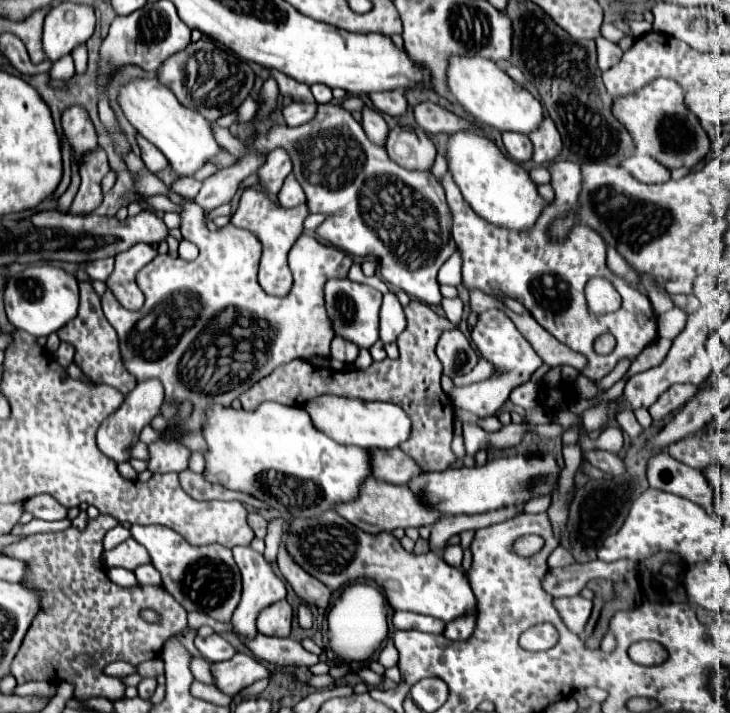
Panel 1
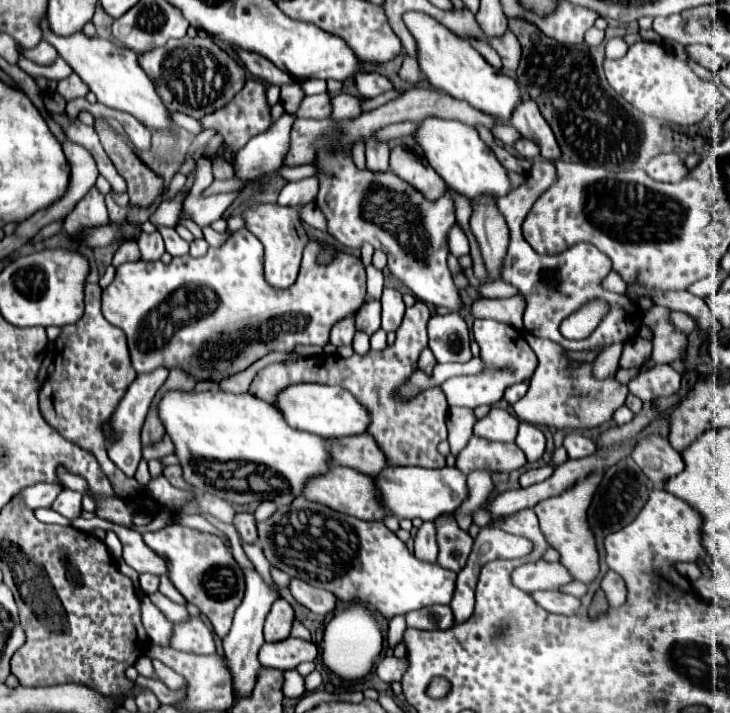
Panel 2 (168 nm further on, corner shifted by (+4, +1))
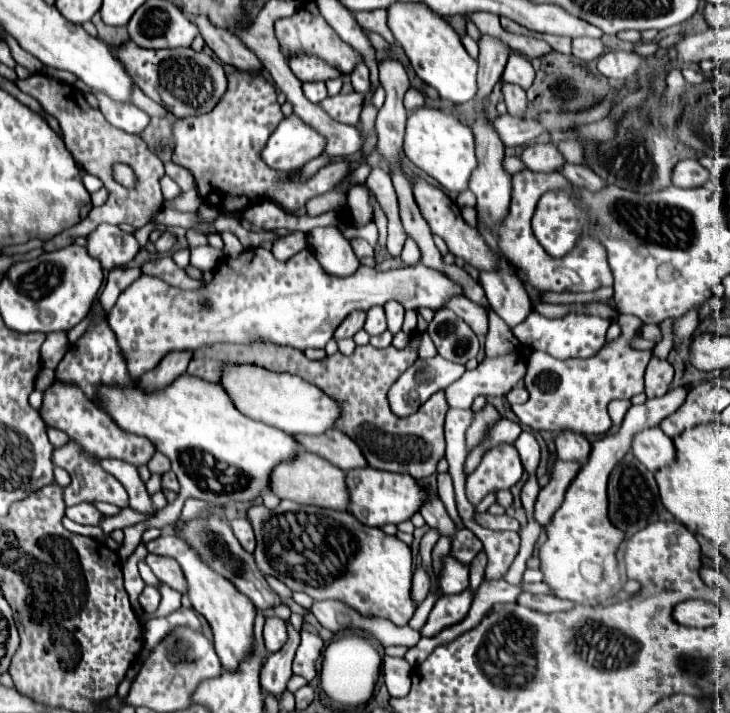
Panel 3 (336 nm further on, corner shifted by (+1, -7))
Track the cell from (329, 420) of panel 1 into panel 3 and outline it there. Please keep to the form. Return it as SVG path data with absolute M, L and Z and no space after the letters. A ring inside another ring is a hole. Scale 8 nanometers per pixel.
M224 364L218 384L230 394L232 404L242 414L280 428L286 434L322 434L334 428L340 418L340 408L334 400L294 374L276 374L254 364Z

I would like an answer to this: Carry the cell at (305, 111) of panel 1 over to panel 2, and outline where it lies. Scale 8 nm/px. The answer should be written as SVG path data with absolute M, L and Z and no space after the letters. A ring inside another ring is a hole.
M317 94L317 96L305 96L299 110L295 112L297 118L329 118L331 104L329 94Z

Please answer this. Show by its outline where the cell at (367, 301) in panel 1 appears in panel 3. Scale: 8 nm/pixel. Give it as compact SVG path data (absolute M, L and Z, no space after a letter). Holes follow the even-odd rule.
M374 306L374 308L368 310L368 318L366 318L364 330L366 330L370 336L382 334L382 332L386 330L386 316L384 316L384 308L382 308L382 306Z

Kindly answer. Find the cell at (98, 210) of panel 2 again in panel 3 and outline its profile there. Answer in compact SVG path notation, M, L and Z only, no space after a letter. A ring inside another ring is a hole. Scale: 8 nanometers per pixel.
M100 224L88 236L88 252L100 260L104 270L122 268L124 264L132 262L138 254L138 242L134 234L120 230L112 224Z

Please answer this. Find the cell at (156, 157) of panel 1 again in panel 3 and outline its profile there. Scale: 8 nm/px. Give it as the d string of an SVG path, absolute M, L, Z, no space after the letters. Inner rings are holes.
M86 86L86 88L88 88L86 94L94 94L96 96L104 118L112 126L116 126L120 130L126 130L126 132L134 132L134 134L140 134L148 126L150 118L148 118L148 114L144 110L136 108L130 102L116 102L112 98L108 98L104 92L94 92L90 86Z

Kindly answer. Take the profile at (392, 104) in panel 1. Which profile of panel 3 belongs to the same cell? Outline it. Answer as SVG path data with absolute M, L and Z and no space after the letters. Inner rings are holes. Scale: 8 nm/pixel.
M358 62L350 76L352 76L352 86L354 86L354 90L358 90L358 92L362 92L362 94L368 94L368 90L370 90L370 78L368 78L368 68L366 68L366 64L364 64L364 62Z

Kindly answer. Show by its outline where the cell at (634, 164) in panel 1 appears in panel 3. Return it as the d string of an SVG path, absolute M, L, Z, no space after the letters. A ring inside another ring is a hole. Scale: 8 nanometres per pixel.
M682 160L676 164L672 180L680 188L698 188L704 186L710 178L710 172L698 160Z

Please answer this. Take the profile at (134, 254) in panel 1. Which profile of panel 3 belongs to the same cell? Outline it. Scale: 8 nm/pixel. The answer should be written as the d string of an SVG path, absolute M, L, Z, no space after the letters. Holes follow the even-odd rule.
M164 232L164 234L158 238L158 242L156 242L156 250L158 250L158 252L170 252L170 250L176 246L176 242L178 242L176 234Z

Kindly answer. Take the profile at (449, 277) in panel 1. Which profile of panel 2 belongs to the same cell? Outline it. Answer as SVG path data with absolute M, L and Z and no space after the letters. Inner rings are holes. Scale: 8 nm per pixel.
M457 224L451 228L451 234L449 234L449 248L451 248L451 254L453 254L455 258L469 254L467 236L463 234L463 230L461 230Z

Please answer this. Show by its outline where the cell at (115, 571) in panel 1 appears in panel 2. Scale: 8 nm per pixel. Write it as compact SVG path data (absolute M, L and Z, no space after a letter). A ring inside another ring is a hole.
M161 576L161 584L159 584L159 592L163 596L167 596L169 600L173 600L175 604L183 604L185 606L185 598L175 590L175 586L171 584L171 580L167 576Z

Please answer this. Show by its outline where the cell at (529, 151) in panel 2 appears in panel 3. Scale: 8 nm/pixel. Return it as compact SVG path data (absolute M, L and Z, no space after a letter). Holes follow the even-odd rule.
M534 142L526 146L520 160L532 172L556 172L566 164L564 156L552 142Z

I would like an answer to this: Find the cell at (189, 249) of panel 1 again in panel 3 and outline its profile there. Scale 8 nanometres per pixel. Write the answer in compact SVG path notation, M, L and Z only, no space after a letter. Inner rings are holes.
M200 246L190 250L190 264L200 270L214 270L224 260L222 250L216 250L212 246Z

